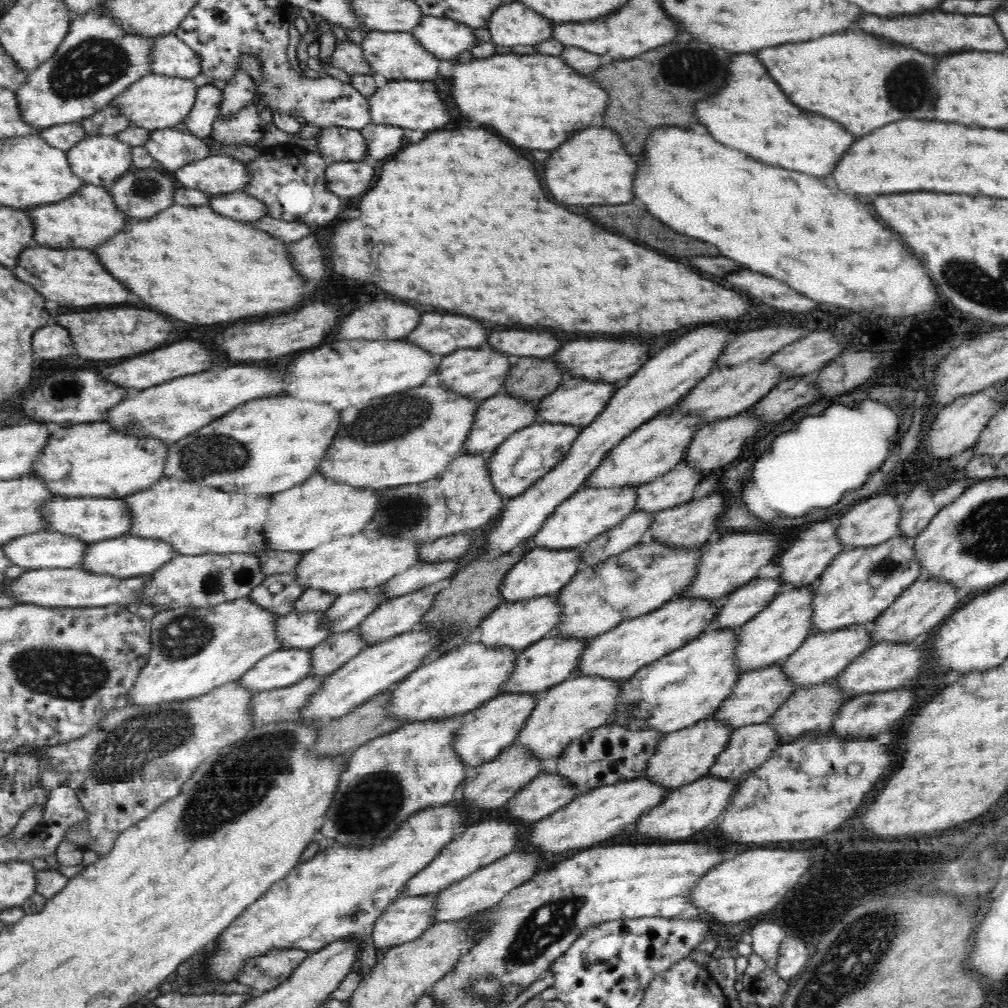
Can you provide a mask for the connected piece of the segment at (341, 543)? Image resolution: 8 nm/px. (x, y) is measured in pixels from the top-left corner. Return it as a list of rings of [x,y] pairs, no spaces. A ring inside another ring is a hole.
[[[365,528],[358,534],[336,538],[301,555],[291,572],[304,588],[322,591],[334,598],[357,593],[359,590],[378,589],[393,576],[402,574],[416,564],[418,543],[386,537]]]

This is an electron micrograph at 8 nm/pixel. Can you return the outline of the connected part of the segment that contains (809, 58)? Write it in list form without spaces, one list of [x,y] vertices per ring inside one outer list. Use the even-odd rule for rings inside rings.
[[[868,32],[766,48],[756,58],[794,106],[840,122],[854,136],[904,118],[928,120],[938,104],[938,58]]]

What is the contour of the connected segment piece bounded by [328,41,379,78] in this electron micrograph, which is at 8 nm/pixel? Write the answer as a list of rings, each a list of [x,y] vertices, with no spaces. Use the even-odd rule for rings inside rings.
[[[338,41],[337,47],[328,63],[334,68],[342,68],[352,76],[362,75],[376,78],[379,74],[366,58],[363,48],[353,42]]]

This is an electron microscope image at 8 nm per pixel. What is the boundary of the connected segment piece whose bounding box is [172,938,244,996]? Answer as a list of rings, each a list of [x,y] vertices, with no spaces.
[[[221,938],[212,941],[194,956],[184,960],[176,970],[173,989],[184,996],[204,996],[207,994],[244,994],[244,988],[235,980],[218,979],[211,972],[211,958],[219,949]]]

